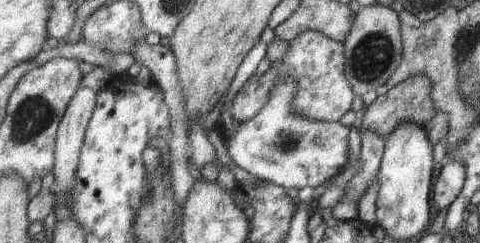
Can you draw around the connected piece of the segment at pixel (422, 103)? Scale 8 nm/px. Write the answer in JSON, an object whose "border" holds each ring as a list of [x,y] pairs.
{"border":[[[422,74],[407,77],[394,87],[387,88],[387,91],[376,98],[358,114],[357,129],[371,129],[382,139],[390,135],[391,131],[400,122],[414,122],[420,126],[428,121],[435,113],[436,109],[431,98],[431,83]]]}

